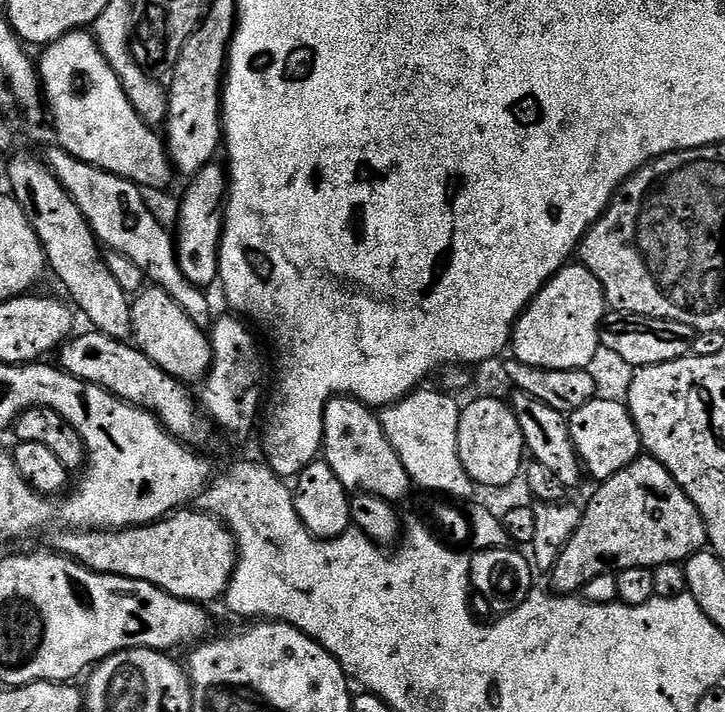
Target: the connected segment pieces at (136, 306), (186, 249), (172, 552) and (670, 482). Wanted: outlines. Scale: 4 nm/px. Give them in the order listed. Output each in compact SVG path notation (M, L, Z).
M148 286L135 293L131 301L132 308L132 336L134 337L135 347L150 358L168 376L175 376L181 382L199 381L207 376L208 369L212 366L212 345L205 329L199 328L190 320L180 305L176 304L173 298L166 294L165 290L157 287Z
M213 162L202 166L187 181L188 189L180 200L180 213L176 216L174 241L177 266L196 288L210 289L220 274L220 236L224 233L224 206L228 194L228 174L225 165Z
M176 510L164 517L162 520L156 521L155 524L142 524L135 528L121 528L119 530L64 530L60 537L57 538L55 547L59 549L63 555L77 560L79 564L84 564L91 572L101 572L107 576L121 576L122 578L130 578L131 580L141 580L142 582L150 582L154 586L158 586L162 590L166 590L166 594L170 594L174 598L182 598L183 600L195 600L196 603L207 605L208 600L219 601L223 597L225 589L228 588L229 581L232 580L232 571L236 565L236 538L232 535L232 531L224 524L223 520L203 511L184 512L188 510Z
M647 454L636 457L634 463L618 470L609 480L603 481L592 496L592 501L582 508L580 524L574 530L570 542L562 550L558 562L552 567L551 587L560 594L576 594L586 582L602 574L618 573L623 568L650 568L660 564L680 564L687 561L695 552L705 551L708 544L708 531L702 522L702 514L690 502L690 498L678 486L678 482L657 460Z

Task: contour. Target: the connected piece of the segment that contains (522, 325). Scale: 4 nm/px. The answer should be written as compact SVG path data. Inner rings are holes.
M569 263L544 283L539 294L529 301L527 308L515 320L510 335L511 355L526 366L538 366L546 370L588 368L600 348L600 324L605 315L604 291L598 278L594 278L594 274L590 274L583 264Z

